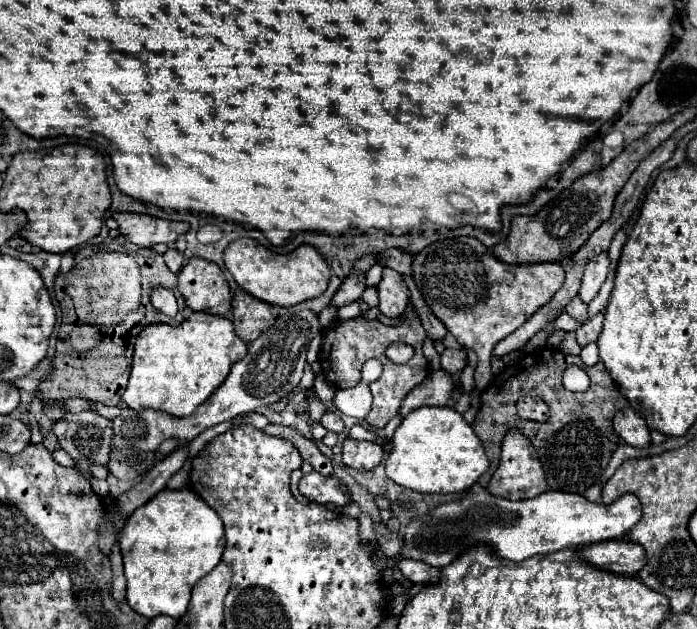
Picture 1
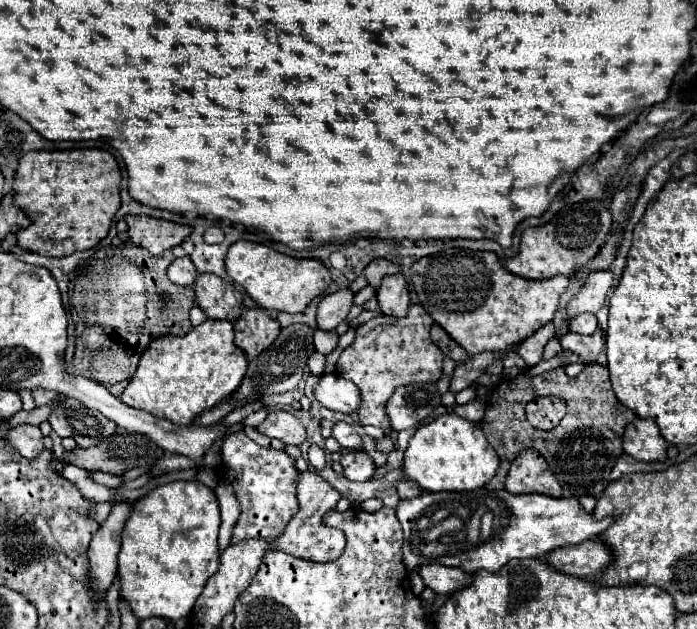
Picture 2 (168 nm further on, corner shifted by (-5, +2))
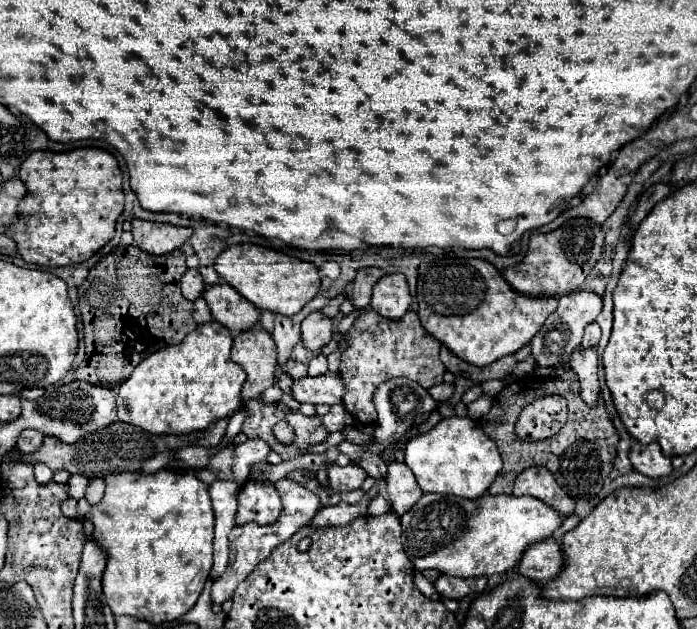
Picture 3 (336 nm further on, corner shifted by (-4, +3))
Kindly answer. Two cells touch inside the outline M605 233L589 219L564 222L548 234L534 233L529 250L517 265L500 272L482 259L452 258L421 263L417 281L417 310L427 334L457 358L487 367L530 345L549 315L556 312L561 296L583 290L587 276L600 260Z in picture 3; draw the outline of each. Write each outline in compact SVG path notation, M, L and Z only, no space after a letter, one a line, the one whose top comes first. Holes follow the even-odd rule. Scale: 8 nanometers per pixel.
M582 217L570 219L548 234L534 231L530 236L529 250L525 257L517 265L511 265L502 271L502 276L515 292L534 298L559 299L583 290L582 285L605 250L604 239L603 228Z
M449 257L441 261L419 265L418 315L427 334L473 366L490 366L530 345L547 317L558 308L557 298L534 298L515 292L487 260Z

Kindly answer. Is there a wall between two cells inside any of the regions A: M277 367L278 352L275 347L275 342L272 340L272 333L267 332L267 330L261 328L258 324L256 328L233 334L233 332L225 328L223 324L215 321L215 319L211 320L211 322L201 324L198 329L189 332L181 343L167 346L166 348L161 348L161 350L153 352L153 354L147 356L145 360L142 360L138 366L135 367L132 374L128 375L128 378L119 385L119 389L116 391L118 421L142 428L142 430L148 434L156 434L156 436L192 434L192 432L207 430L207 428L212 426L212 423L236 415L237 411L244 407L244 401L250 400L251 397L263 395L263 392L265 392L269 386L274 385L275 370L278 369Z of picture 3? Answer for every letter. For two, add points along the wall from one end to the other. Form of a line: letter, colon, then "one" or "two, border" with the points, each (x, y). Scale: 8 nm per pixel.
A: two, border (234, 334), (229, 356), (244, 371), (245, 379), (241, 387), (241, 397), (244, 400)

